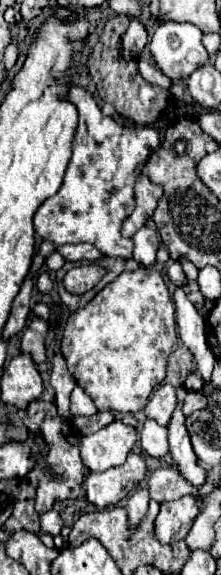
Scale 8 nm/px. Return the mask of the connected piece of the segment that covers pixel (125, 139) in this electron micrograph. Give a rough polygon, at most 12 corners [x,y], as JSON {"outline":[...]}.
{"outline":[[76,84],[80,114],[60,190],[34,214],[56,246],[132,258],[120,228],[154,128],[106,118]]}

